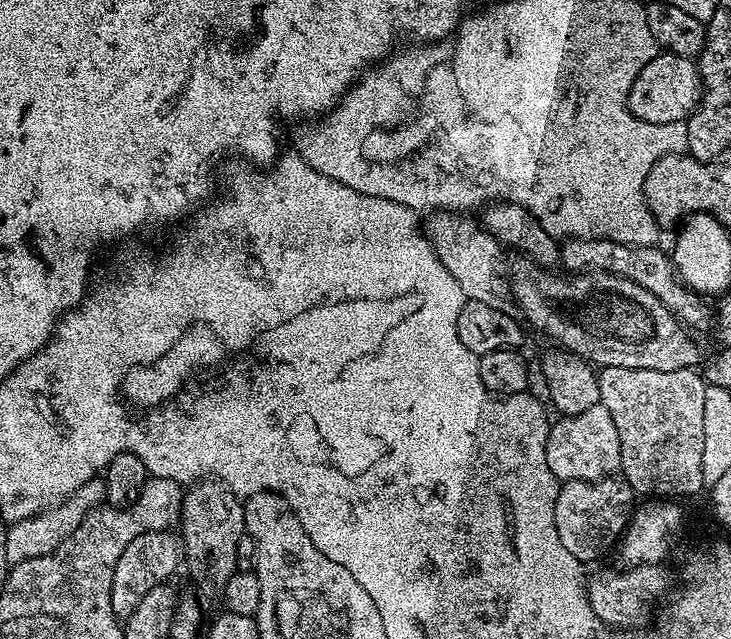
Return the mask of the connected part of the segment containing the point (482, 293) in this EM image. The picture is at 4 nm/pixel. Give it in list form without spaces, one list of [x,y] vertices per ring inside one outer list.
[[[437,211],[429,219],[433,220],[429,222],[428,228],[426,227],[426,235],[432,241],[432,248],[436,252],[438,262],[442,262],[442,266],[446,266],[446,270],[450,270],[454,282],[458,282],[458,286],[462,286],[465,300],[486,302],[486,306],[494,306],[503,312],[512,312],[514,304],[510,299],[510,280],[506,275],[506,264],[504,268],[504,258],[500,254],[500,252],[502,253],[502,246],[489,234],[488,229],[482,226],[479,219],[471,220],[472,218],[468,214]]]

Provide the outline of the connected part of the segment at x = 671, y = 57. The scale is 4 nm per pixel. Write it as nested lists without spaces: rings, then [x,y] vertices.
[[[661,51],[653,60],[646,62],[646,66],[642,66],[642,74],[634,78],[634,86],[630,86],[628,95],[628,109],[632,111],[634,118],[642,122],[669,124],[679,120],[687,121],[696,105],[699,104],[701,95],[702,85],[697,61],[687,56],[675,56],[673,52]]]

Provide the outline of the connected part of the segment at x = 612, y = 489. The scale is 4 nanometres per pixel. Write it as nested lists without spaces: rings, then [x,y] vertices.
[[[605,478],[595,482],[563,481],[556,489],[554,502],[554,522],[558,526],[558,538],[562,538],[562,546],[566,546],[566,550],[570,550],[570,554],[574,554],[578,561],[598,559],[623,536],[624,529],[632,521],[637,500],[636,493],[623,478]]]

